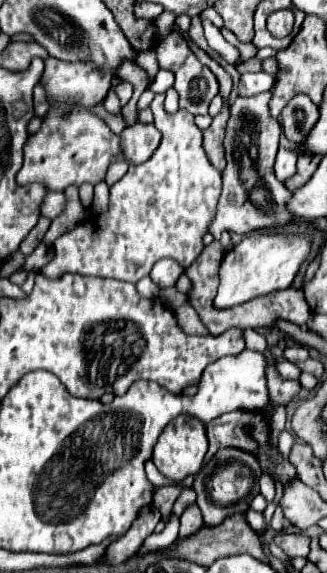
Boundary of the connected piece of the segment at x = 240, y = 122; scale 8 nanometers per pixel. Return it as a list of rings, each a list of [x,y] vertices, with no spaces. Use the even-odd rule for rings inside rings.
[[[262,92],[250,98],[238,96],[230,108],[230,120],[224,138],[228,160],[226,170],[222,172],[224,188],[218,200],[216,218],[210,226],[210,232],[214,234],[216,240],[220,240],[220,234],[224,230],[248,234],[254,230],[278,228],[296,222],[296,216],[288,212],[288,200],[292,198],[292,190],[288,190],[280,180],[276,180],[276,174],[272,172],[282,128],[278,120],[270,116],[268,100],[270,92]]]

